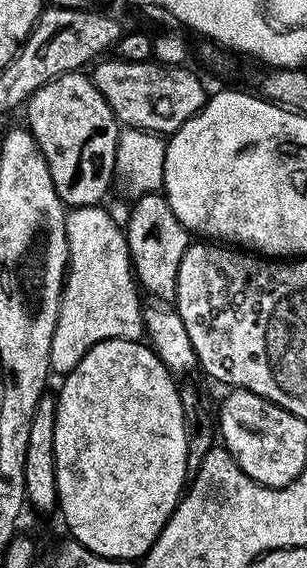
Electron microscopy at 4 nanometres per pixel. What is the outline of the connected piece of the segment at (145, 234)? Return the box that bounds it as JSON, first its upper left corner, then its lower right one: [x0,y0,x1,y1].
[124,194,191,302]

